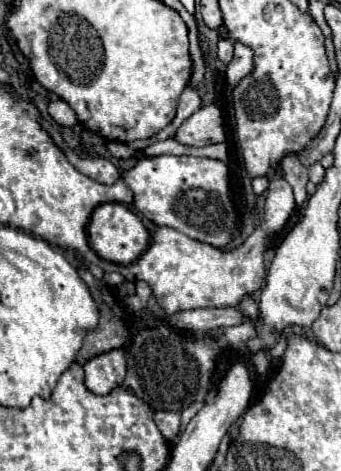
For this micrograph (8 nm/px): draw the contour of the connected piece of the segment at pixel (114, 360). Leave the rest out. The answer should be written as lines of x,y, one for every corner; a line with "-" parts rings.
111,350
105,354
95,356
85,366
85,386
99,396
109,394
113,388
117,388
127,372
125,354
123,350

